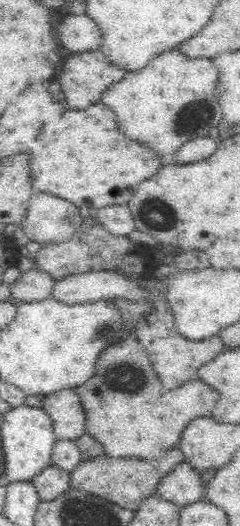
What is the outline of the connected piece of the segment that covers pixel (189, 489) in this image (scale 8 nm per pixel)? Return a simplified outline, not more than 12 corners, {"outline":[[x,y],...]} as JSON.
{"outline":[[182,461],[156,492],[181,507],[206,500],[200,469]]}

